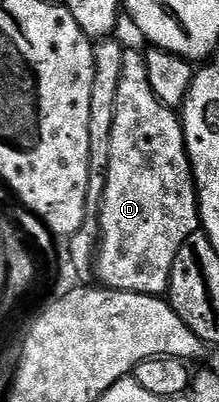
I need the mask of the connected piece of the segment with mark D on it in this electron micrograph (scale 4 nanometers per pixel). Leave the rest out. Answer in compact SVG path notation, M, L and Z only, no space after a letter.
M131 48L125 50L123 56L123 72L119 76L119 96L115 96L115 124L111 124L111 152L109 153L109 166L105 169L105 191L103 196L99 200L99 206L101 206L101 238L99 234L99 245L95 250L95 271L97 270L96 281L100 283L102 287L110 290L126 290L127 292L135 292L136 294L151 294L154 296L161 296L169 289L169 281L171 280L171 268L175 264L175 256L179 256L179 248L183 248L183 240L187 240L187 236L198 233L201 224L201 208L197 205L197 186L193 183L193 169L189 167L189 157L185 151L185 133L181 131L181 119L170 107L164 106L159 100L159 96L155 96L155 88L151 88L151 80L147 80L147 68L145 64L145 55L139 49L131 50Z

